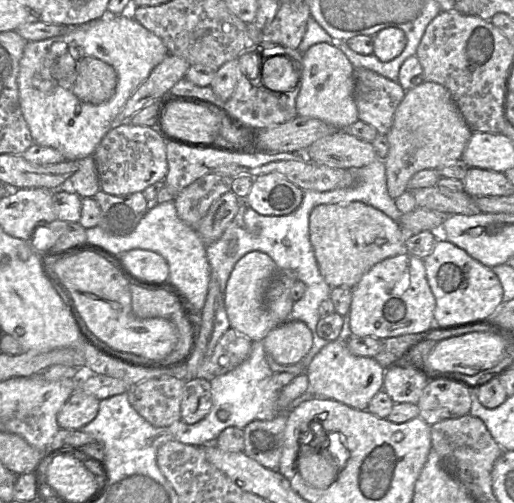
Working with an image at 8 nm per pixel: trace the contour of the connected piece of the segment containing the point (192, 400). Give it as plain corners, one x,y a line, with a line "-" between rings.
203,378
185,381
181,399
181,420
187,424
197,423
210,412
211,407
210,381

